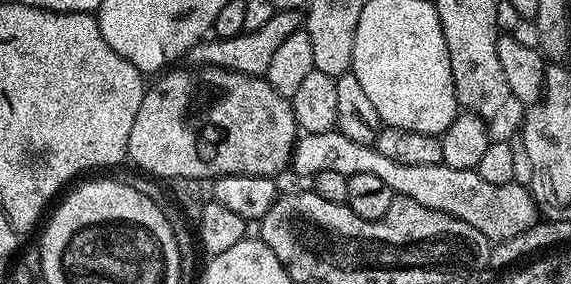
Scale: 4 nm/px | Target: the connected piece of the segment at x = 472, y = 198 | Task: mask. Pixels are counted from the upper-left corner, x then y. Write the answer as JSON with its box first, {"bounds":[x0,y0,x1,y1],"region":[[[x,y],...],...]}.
{"bounds":[291,129,539,243],"region":[[[336,129],[327,133],[302,134],[293,147],[291,167],[305,177],[323,173],[323,169],[331,169],[334,173],[348,176],[355,173],[371,173],[374,177],[380,177],[385,184],[391,185],[394,196],[419,201],[419,205],[427,205],[427,209],[435,209],[459,221],[467,221],[467,225],[475,225],[475,229],[479,229],[479,233],[483,233],[483,237],[493,243],[519,237],[519,233],[526,231],[539,219],[532,190],[525,185],[520,187],[520,182],[487,185],[487,181],[483,181],[483,177],[479,177],[476,170],[451,169],[444,163],[399,165],[399,161],[383,157],[383,153],[379,153],[376,146],[359,145],[359,141],[343,137],[343,133]]]}

